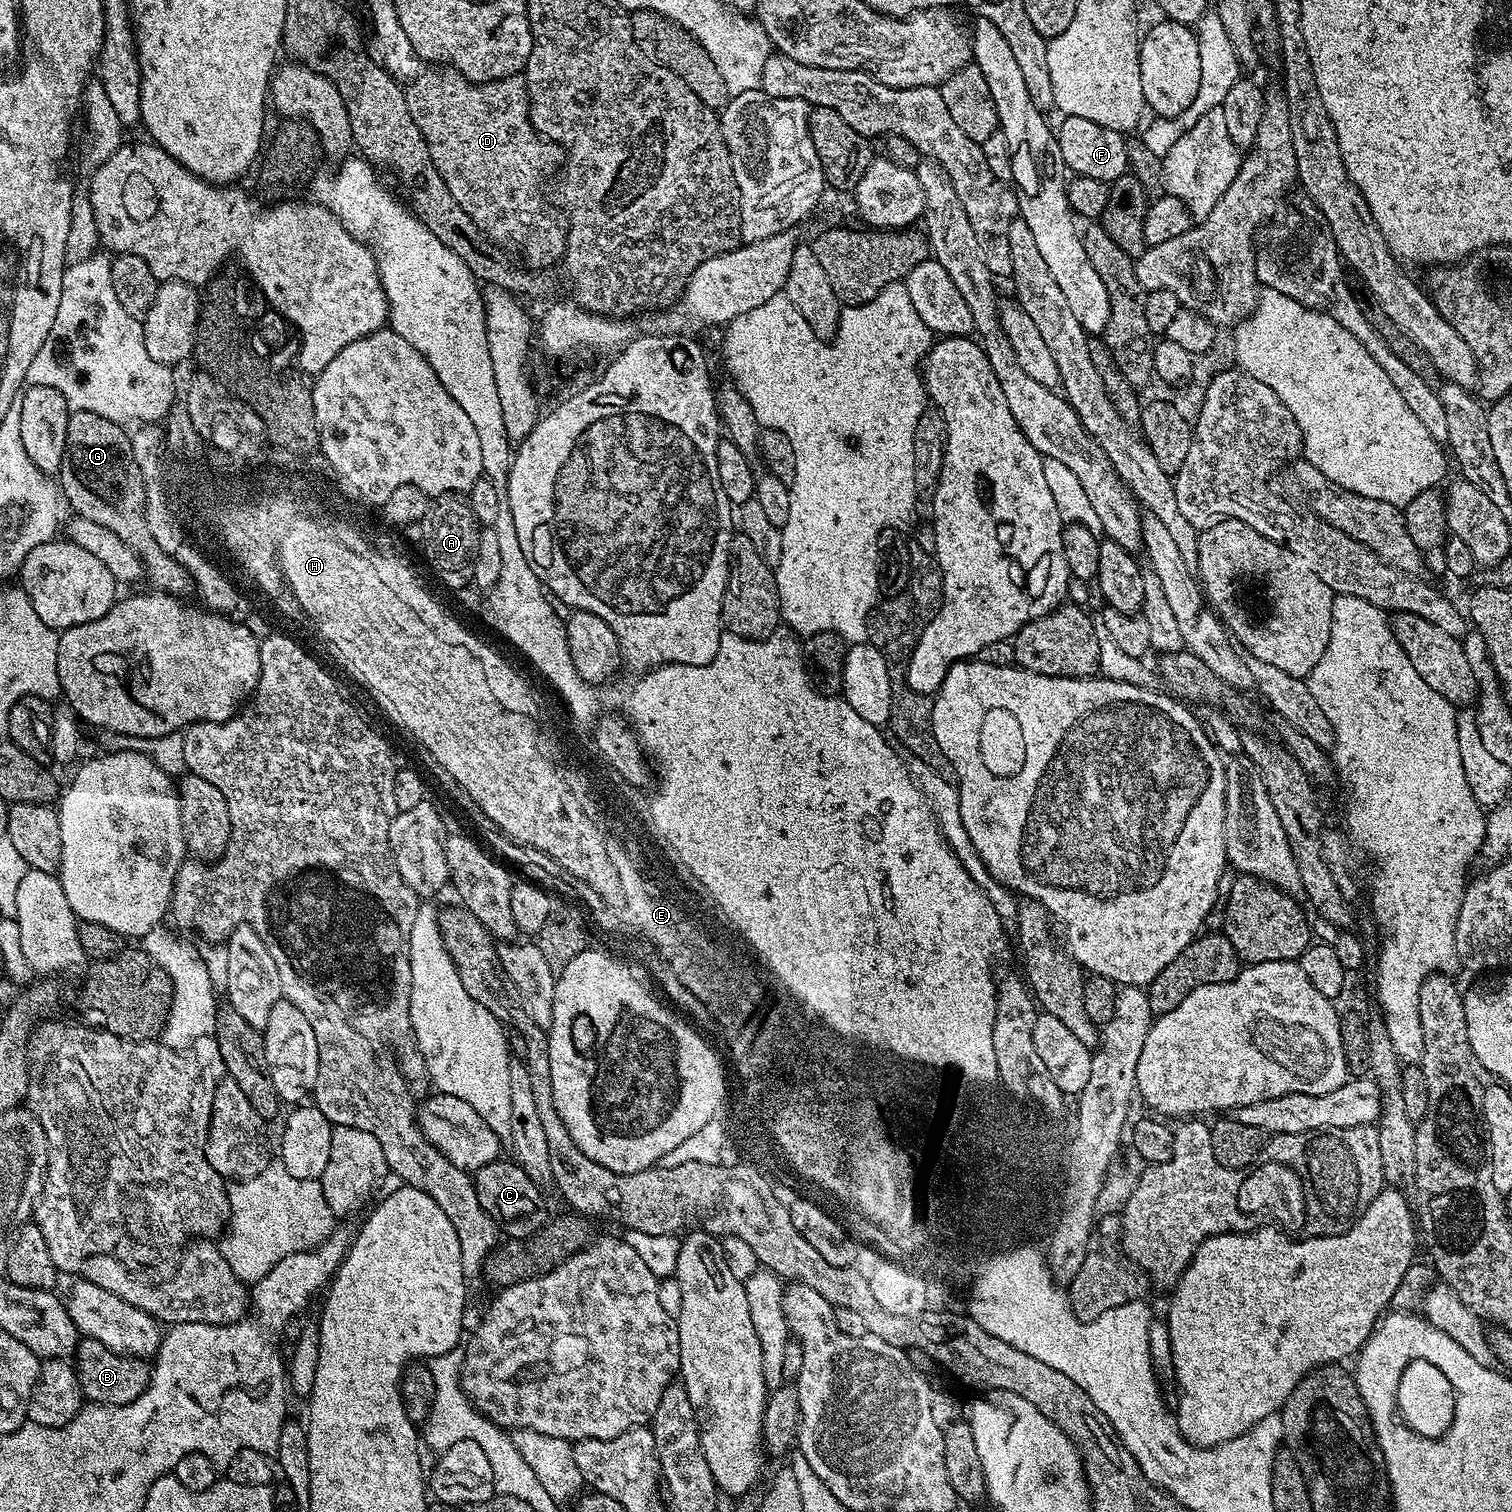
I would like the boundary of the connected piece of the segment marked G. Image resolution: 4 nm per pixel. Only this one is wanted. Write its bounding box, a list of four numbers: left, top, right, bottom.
[58,412,193,594]

